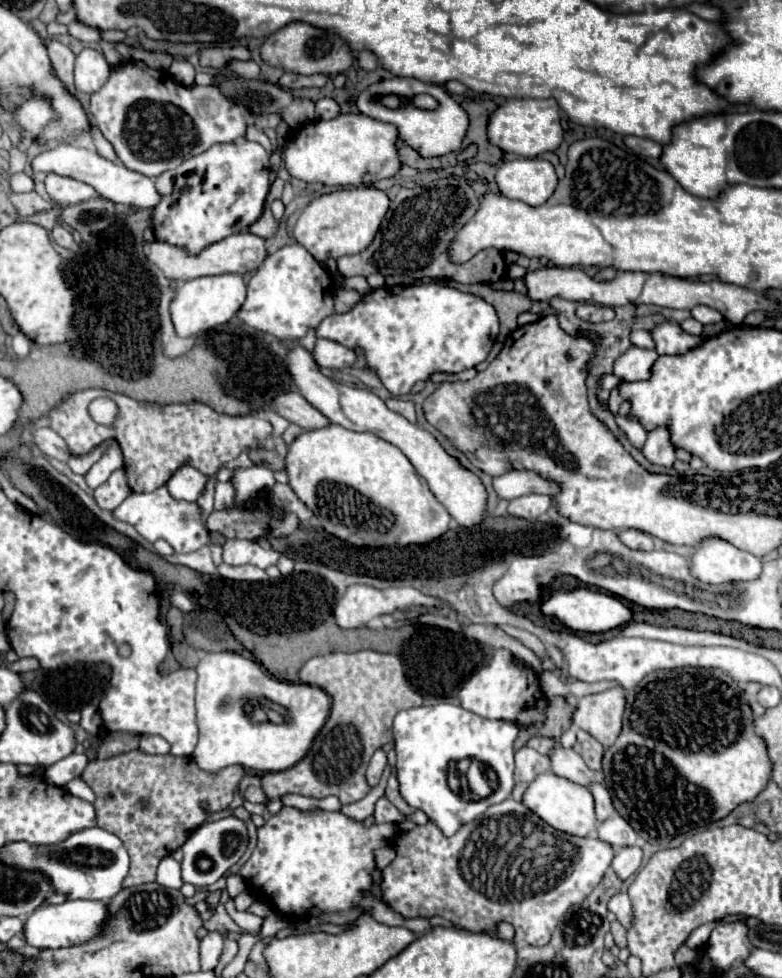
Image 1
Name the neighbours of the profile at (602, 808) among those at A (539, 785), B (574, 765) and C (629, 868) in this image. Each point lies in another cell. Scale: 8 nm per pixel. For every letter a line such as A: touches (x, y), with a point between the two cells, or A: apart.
A: touches (594, 805)
B: touches (595, 782)
C: apart

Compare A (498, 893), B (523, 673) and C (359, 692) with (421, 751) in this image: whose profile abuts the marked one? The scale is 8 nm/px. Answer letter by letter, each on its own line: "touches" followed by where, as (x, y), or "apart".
A: touches (467, 821)
B: touches (489, 718)
C: touches (397, 713)

